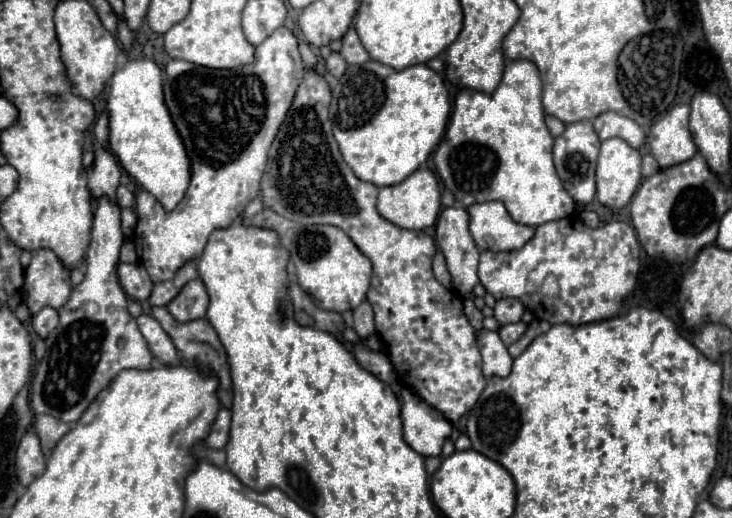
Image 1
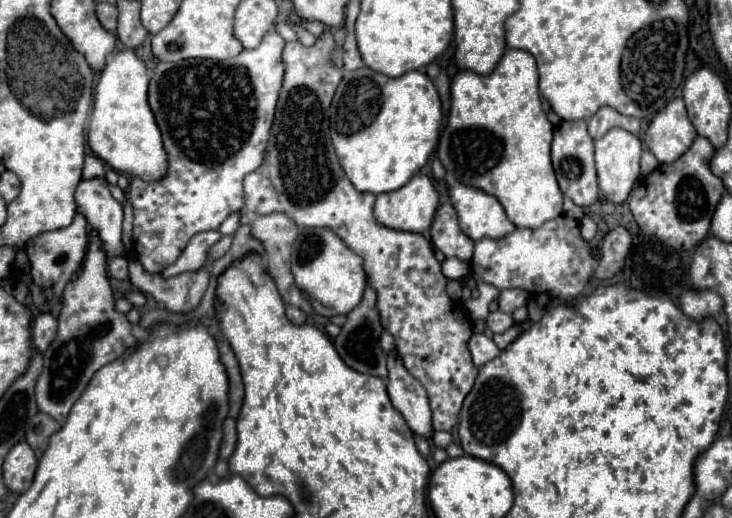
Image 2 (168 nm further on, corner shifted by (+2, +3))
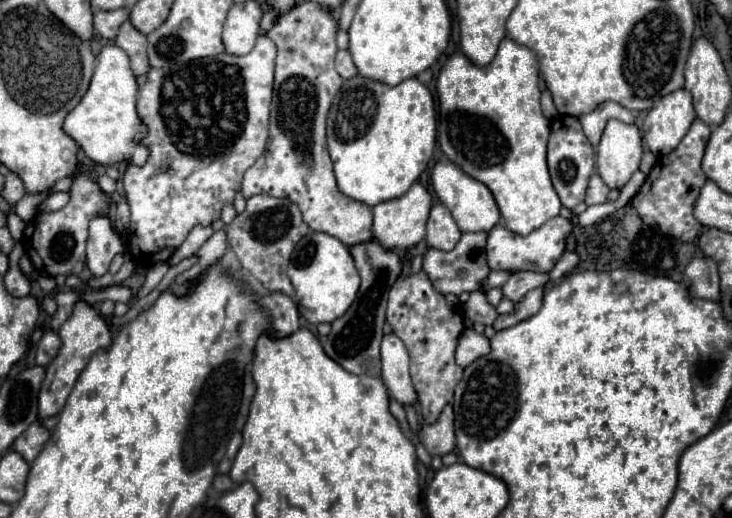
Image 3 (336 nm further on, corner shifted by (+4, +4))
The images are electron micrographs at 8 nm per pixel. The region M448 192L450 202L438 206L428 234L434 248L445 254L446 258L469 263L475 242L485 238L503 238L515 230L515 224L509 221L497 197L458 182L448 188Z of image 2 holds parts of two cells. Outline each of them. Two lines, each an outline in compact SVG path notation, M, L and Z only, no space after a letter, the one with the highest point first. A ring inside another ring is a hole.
M458 182L448 192L460 229L474 242L503 238L515 230L497 197Z
M451 202L438 206L428 235L434 248L446 258L471 261L475 242L460 229L458 215Z

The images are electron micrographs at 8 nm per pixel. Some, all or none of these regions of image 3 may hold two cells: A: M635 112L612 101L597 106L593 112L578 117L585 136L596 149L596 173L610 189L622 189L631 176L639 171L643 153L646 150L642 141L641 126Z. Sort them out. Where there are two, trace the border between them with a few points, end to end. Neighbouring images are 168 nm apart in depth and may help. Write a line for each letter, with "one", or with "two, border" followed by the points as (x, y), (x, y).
A: two, border (636, 123), (627, 123), (615, 118), (609, 119), (600, 135), (599, 141), (595, 144)

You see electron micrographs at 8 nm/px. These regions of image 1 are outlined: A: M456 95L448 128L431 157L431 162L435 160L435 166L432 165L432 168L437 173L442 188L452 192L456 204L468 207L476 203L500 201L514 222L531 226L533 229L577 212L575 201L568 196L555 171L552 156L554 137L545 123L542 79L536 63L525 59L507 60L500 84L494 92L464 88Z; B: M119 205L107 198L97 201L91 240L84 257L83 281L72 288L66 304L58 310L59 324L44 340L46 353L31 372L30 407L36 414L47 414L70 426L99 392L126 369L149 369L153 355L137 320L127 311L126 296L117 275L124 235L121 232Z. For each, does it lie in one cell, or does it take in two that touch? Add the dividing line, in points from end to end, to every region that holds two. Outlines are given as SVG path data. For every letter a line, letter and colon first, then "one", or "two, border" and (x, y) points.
A: one
B: one

